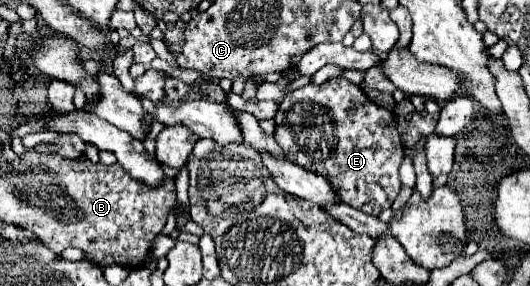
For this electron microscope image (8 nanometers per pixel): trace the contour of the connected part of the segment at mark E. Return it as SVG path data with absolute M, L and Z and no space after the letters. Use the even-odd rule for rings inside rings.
M336 78L336 80L324 82L320 86L308 84L304 88L288 92L286 98L280 102L274 122L276 122L274 138L282 146L286 156L294 164L330 180L330 184L334 186L334 190L346 204L362 210L364 214L372 214L372 216L378 216L382 210L392 206L392 202L396 200L400 186L402 186L398 168L404 158L404 146L402 146L400 134L396 130L394 114L390 110L370 102L358 86L354 86L346 78Z

